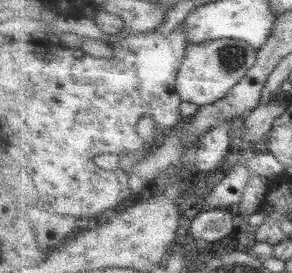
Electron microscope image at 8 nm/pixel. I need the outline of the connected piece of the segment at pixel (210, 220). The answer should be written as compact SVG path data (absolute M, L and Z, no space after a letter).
M225 208L202 210L191 223L193 241L199 239L207 243L218 242L234 232L235 210Z

